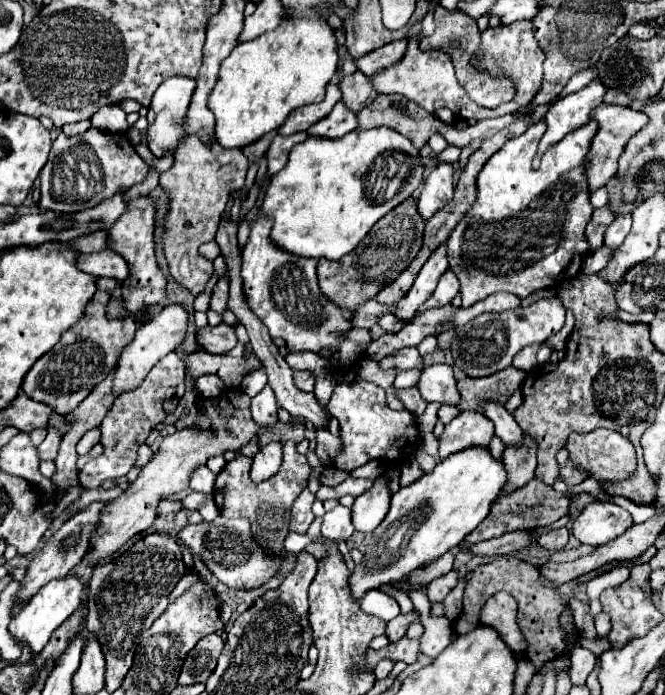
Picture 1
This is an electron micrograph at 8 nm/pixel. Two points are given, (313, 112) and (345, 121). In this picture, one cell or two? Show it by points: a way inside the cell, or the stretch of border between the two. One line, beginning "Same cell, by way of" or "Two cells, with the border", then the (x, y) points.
Two cells, with the border (306, 131), (310, 126), (328, 116), (335, 108), (335, 105), (341, 101)

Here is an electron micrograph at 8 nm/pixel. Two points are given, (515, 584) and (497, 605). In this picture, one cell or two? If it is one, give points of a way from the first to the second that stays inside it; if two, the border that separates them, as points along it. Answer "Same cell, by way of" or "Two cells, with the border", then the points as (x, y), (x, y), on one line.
Two cells, with the border (481, 625), (480, 614), (482, 608), (484, 607), (484, 604), (498, 592), (509, 592), (516, 599), (516, 612)

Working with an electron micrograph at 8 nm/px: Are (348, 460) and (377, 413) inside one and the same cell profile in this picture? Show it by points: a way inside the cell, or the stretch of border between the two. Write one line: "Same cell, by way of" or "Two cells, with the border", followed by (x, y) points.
Same cell, by way of (366, 440)

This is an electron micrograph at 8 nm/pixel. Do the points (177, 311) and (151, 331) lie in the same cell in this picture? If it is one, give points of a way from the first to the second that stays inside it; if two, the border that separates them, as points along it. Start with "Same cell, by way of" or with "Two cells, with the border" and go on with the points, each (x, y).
Same cell, by way of (166, 326)

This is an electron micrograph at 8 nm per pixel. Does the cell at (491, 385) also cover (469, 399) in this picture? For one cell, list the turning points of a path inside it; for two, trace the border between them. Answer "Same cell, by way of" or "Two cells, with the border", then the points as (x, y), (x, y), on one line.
Same cell, by way of (477, 390)

